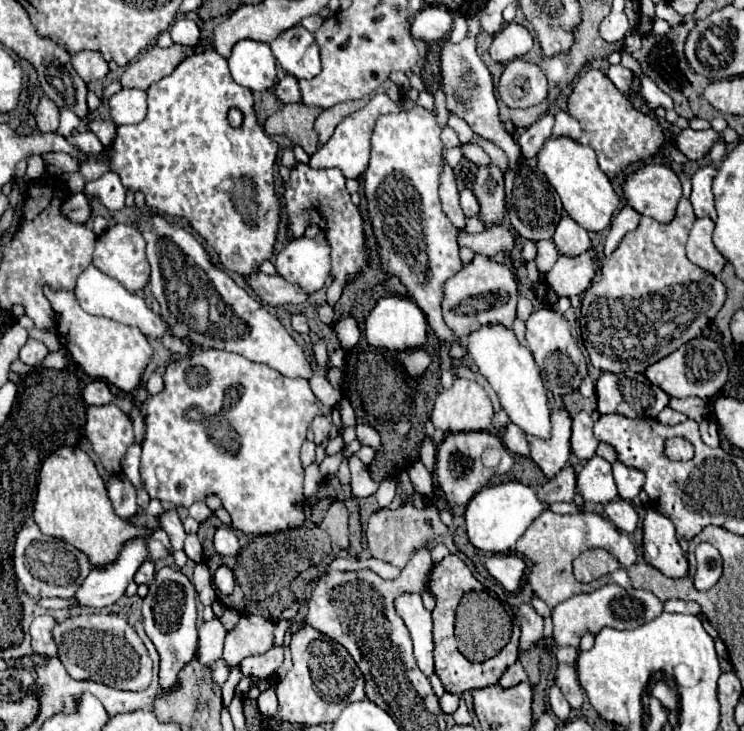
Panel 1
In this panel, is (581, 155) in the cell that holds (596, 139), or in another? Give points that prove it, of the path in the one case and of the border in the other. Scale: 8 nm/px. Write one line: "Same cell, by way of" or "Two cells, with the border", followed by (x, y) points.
Two cells, with the border (578, 141), (580, 144), (590, 146), (594, 150), (600, 170), (611, 179)

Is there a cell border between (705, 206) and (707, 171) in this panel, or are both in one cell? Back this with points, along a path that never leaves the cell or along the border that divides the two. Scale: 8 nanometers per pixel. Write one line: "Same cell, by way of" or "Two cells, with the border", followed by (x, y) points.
Same cell, by way of (699, 189)

